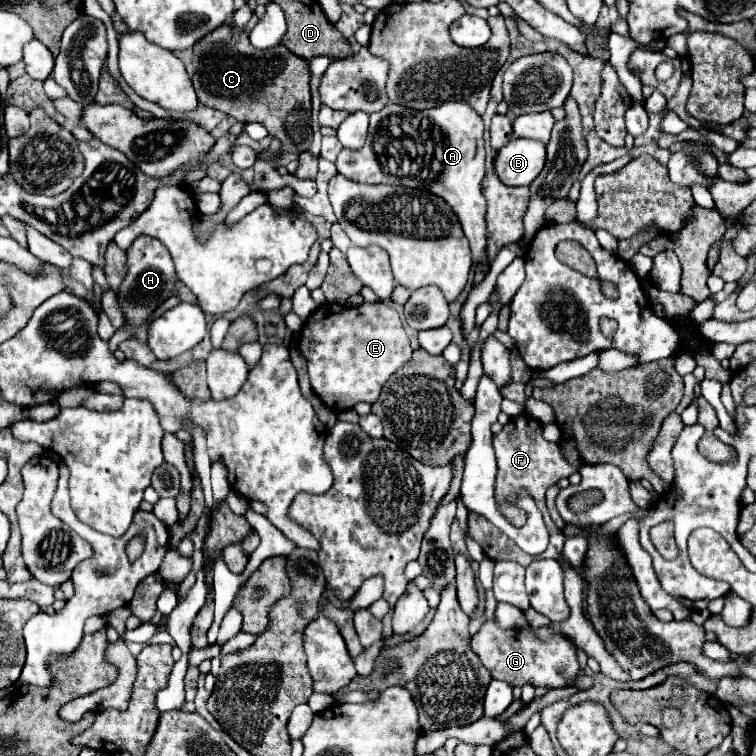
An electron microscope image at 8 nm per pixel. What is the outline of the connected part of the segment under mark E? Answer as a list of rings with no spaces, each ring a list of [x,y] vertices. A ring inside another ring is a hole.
[[[365,301],[359,307],[321,305],[305,321],[297,347],[307,359],[313,391],[335,413],[351,409],[359,401],[375,403],[387,379],[413,355],[399,313],[381,301]]]

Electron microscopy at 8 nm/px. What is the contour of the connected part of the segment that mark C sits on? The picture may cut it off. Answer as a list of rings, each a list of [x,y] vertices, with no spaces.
[[[229,23],[201,39],[201,51],[193,57],[193,87],[197,99],[219,109],[237,121],[257,121],[267,127],[269,135],[281,141],[281,153],[301,153],[309,149],[311,127],[311,95],[307,79],[307,61],[299,59],[283,45],[271,51],[251,47],[245,33],[231,35]]]

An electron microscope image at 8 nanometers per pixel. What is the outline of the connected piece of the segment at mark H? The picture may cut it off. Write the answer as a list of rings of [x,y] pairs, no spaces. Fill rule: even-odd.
[[[137,237],[135,243],[127,249],[127,275],[117,291],[117,303],[125,317],[125,327],[121,331],[115,331],[115,335],[109,339],[109,349],[115,351],[121,341],[129,339],[143,323],[149,321],[149,317],[155,313],[157,305],[163,303],[167,297],[173,295],[177,285],[177,275],[171,257],[167,255],[163,243],[159,243],[153,237]]]

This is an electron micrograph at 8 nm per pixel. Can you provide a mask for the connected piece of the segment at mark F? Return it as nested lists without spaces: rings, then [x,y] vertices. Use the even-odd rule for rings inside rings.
[[[521,411],[517,417],[509,419],[509,423],[503,427],[503,431],[499,435],[493,435],[493,449],[495,449],[495,455],[497,455],[497,477],[495,477],[495,499],[497,499],[497,505],[503,505],[503,503],[515,503],[517,501],[517,495],[521,489],[525,489],[537,503],[539,511],[543,513],[543,518],[549,535],[551,535],[551,543],[549,543],[545,553],[541,555],[543,559],[551,557],[551,559],[557,559],[561,549],[563,549],[563,533],[555,527],[555,523],[551,521],[549,517],[549,511],[545,507],[545,491],[555,485],[561,477],[569,477],[573,475],[577,469],[565,459],[565,453],[563,453],[563,447],[561,443],[549,443],[541,437],[539,433],[541,425],[525,411]]]

